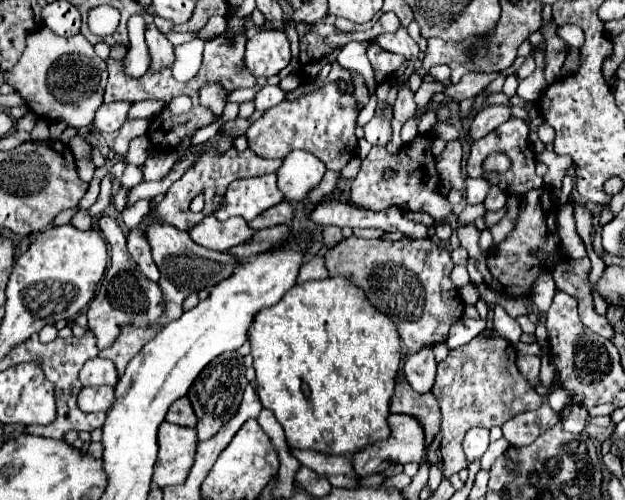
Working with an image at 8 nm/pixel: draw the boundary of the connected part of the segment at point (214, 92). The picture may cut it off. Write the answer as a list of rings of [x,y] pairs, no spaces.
[[[209,83],[209,85],[203,85],[203,87],[199,89],[199,97],[201,97],[201,103],[203,103],[205,107],[211,107],[211,109],[213,109],[213,113],[215,113],[214,122],[219,121],[221,111],[223,111],[223,107],[225,107],[225,97],[227,97],[227,93],[225,93],[219,85]]]

